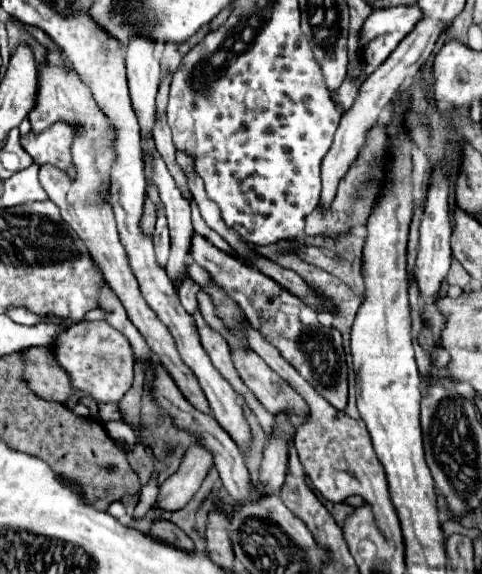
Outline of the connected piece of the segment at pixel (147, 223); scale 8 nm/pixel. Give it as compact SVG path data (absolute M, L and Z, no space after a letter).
M146 199L142 213L142 235L152 235L154 223L156 223L156 205L150 199Z

